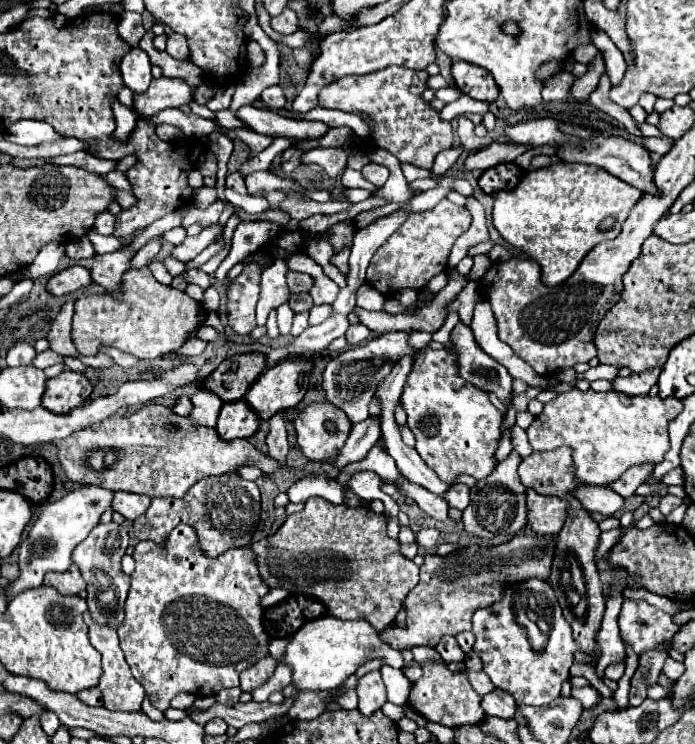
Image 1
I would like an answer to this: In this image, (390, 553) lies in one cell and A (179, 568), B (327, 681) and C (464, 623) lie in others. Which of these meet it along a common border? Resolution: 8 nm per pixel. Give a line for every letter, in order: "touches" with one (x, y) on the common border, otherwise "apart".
A: touches (257, 568)
B: touches (355, 619)
C: touches (412, 588)

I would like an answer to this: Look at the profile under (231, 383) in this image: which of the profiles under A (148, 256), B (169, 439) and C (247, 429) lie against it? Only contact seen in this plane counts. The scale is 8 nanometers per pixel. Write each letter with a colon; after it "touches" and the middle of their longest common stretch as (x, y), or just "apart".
A: apart
B: apart
C: touches (232, 400)

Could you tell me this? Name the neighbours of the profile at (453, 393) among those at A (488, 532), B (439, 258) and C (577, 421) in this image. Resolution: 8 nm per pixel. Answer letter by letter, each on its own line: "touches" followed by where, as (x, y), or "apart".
A: touches (489, 475)
B: apart
C: apart

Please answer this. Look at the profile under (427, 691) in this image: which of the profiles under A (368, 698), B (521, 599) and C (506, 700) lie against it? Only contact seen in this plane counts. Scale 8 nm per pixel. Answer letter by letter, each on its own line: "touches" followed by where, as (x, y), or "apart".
A: apart
B: touches (471, 684)
C: touches (482, 706)

